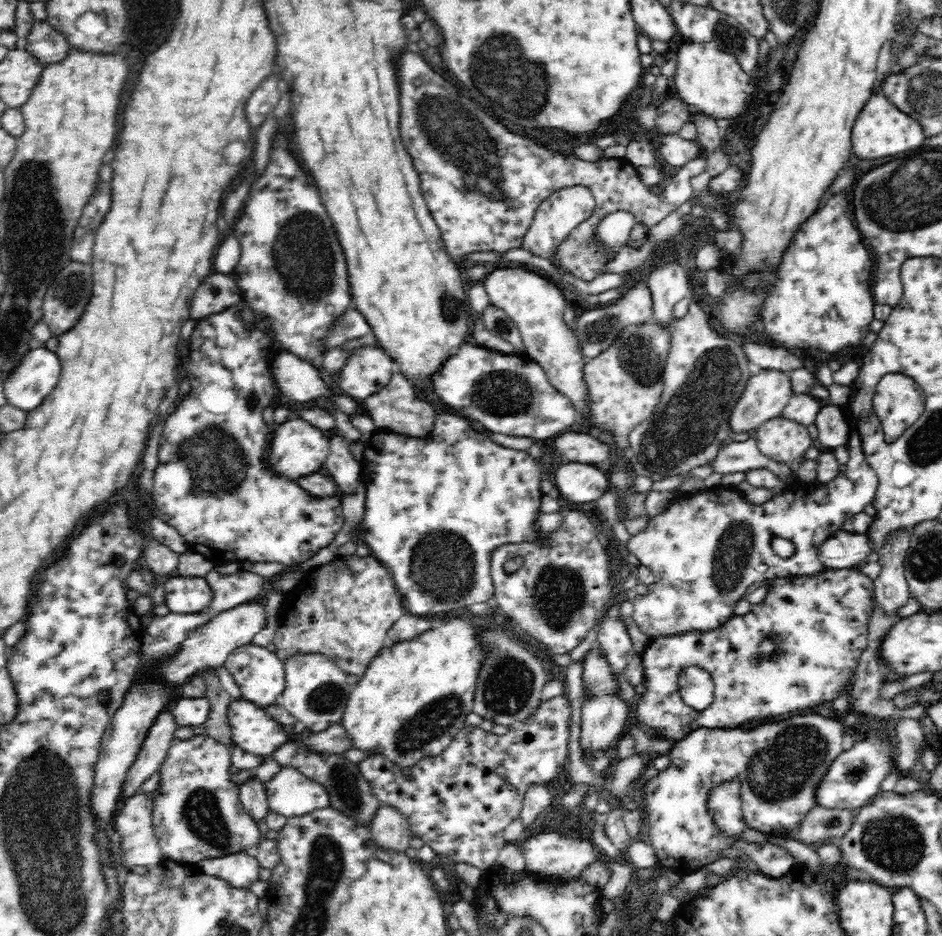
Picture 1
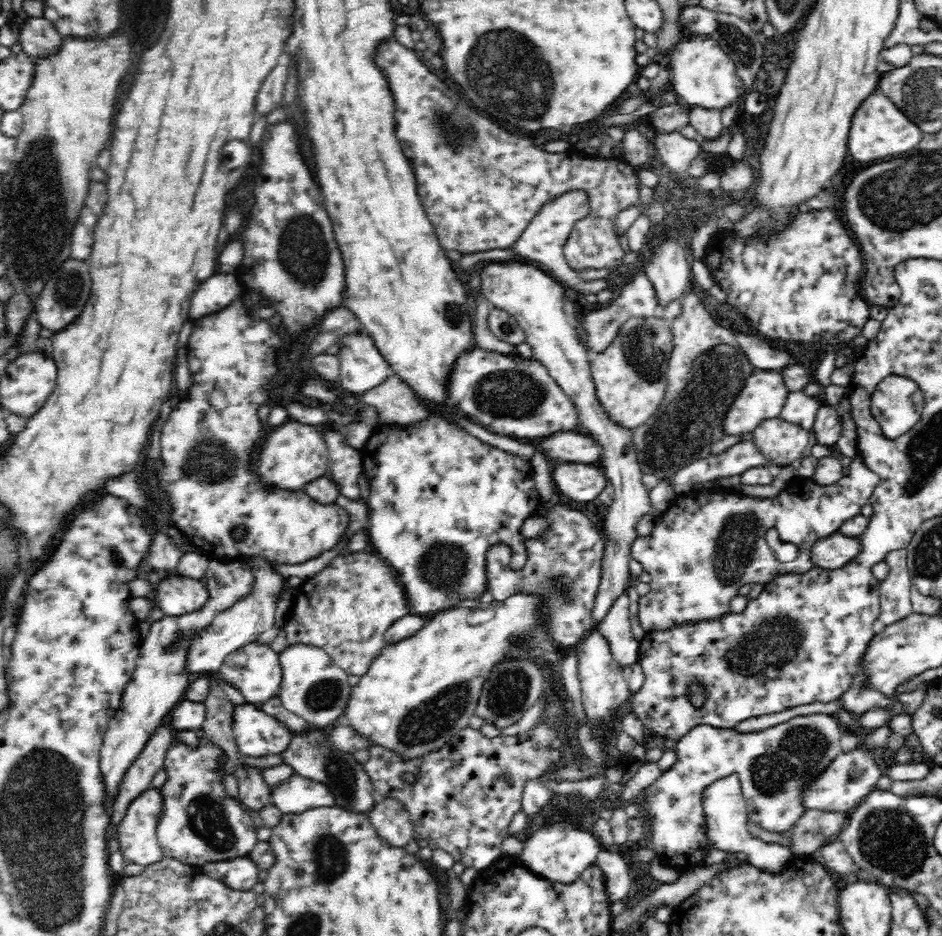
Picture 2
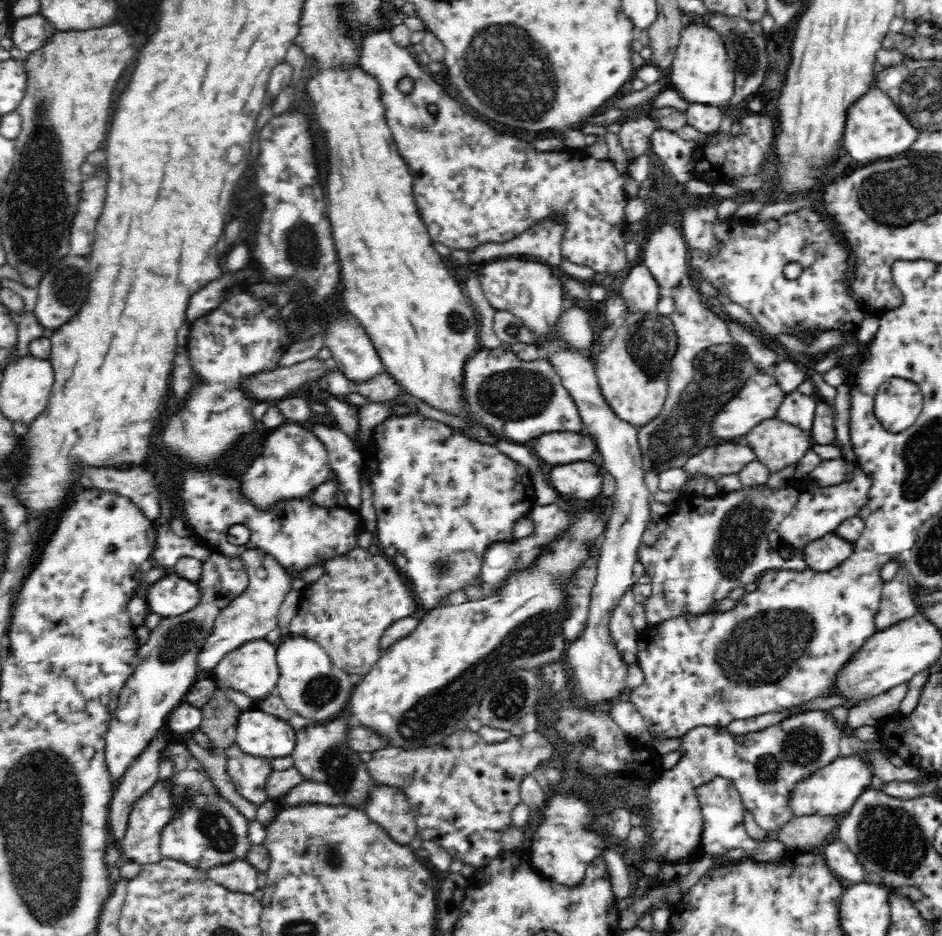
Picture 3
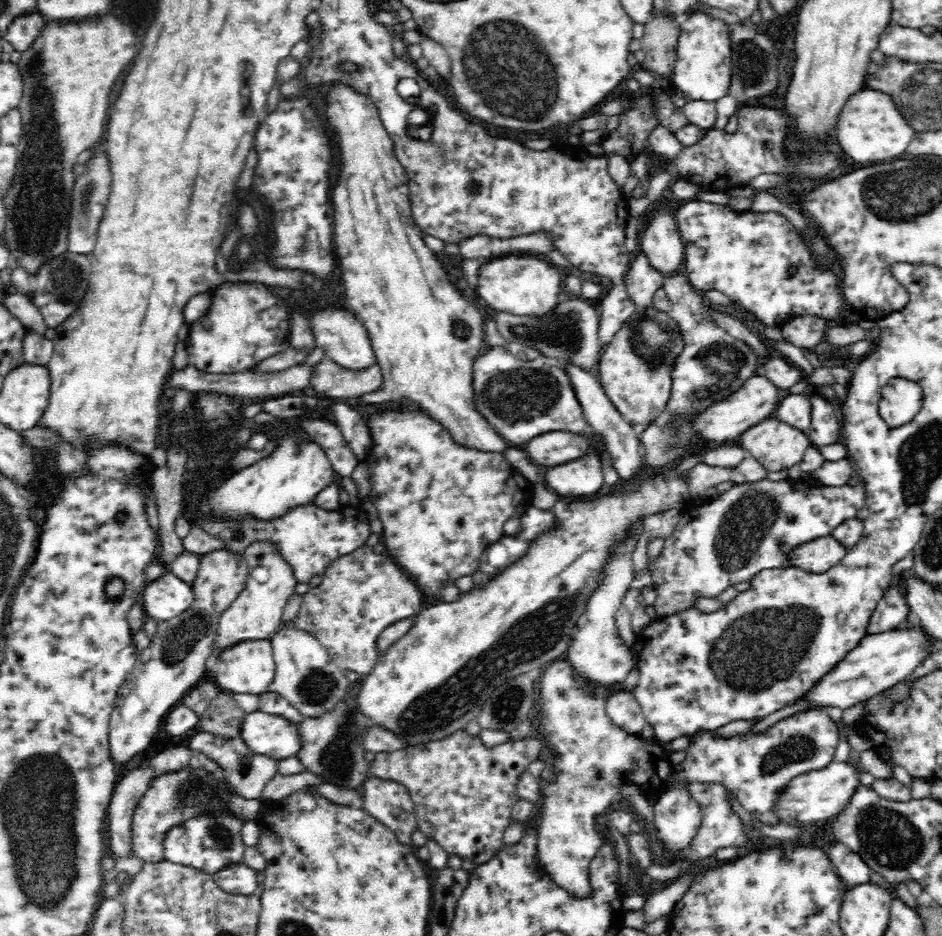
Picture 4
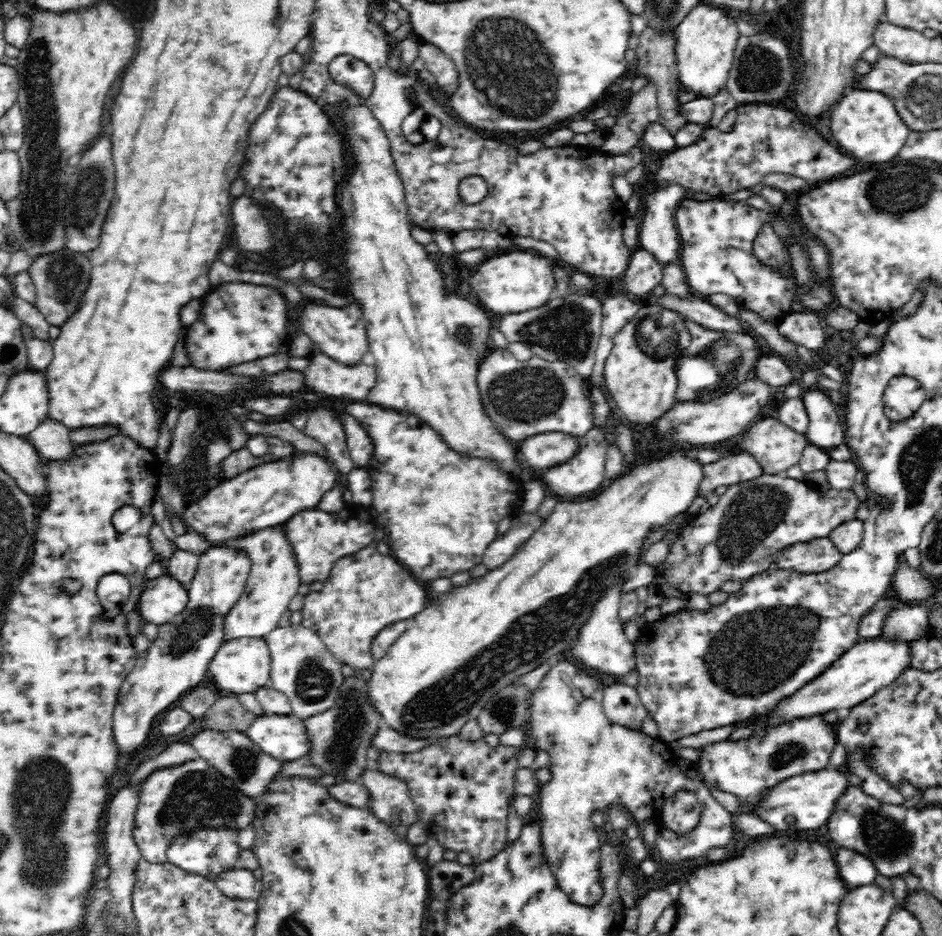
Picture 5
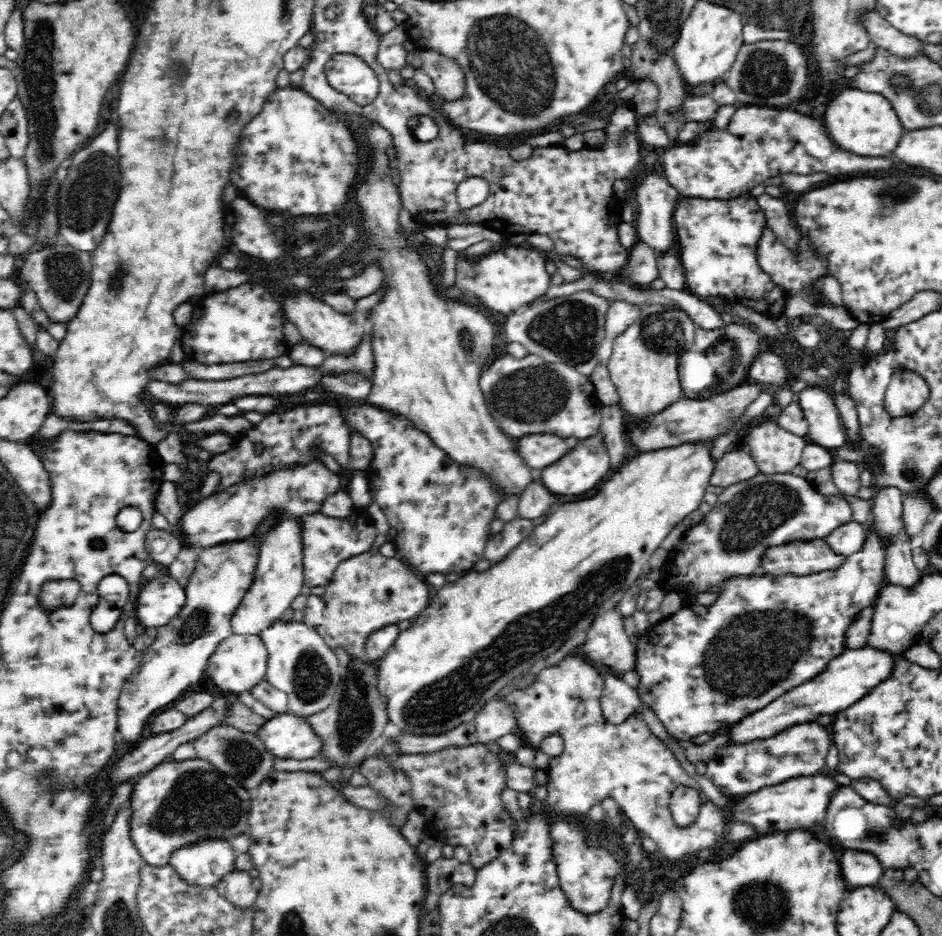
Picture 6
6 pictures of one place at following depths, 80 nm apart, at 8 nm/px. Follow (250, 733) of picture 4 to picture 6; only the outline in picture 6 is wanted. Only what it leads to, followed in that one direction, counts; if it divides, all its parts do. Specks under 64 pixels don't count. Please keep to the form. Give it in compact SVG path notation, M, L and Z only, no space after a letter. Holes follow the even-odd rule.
M285 713L266 719L254 733L274 757L302 761L315 758L322 750L311 728L306 718Z

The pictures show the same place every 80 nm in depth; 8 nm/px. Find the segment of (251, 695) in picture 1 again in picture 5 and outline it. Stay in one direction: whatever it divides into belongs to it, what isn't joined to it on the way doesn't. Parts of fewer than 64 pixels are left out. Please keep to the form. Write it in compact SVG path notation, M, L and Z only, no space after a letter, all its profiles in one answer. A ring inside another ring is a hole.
M244 638L222 642L218 652L209 662L208 670L213 677L213 687L220 693L225 691L238 694L256 693L269 685L271 654L269 644L262 638Z

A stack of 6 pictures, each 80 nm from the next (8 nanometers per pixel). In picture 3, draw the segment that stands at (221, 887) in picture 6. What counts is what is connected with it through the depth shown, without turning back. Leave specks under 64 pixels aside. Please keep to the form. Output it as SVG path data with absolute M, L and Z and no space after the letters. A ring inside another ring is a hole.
M238 859L226 864L205 868L206 874L216 883L232 892L253 893L258 890L259 870L249 861Z

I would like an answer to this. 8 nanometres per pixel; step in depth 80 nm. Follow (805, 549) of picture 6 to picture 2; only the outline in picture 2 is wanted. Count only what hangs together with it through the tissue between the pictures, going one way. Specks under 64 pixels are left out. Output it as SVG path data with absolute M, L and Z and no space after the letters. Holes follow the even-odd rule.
M840 531L818 540L812 546L812 559L816 566L836 570L853 563L862 554L860 537L848 536Z

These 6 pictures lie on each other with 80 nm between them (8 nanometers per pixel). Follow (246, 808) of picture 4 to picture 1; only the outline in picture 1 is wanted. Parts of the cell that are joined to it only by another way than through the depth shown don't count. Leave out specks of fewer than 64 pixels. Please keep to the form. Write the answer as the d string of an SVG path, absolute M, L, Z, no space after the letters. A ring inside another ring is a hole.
M138 792L120 804L114 824L121 836L121 863L126 868L150 868L164 859L153 828L152 812L150 794Z

